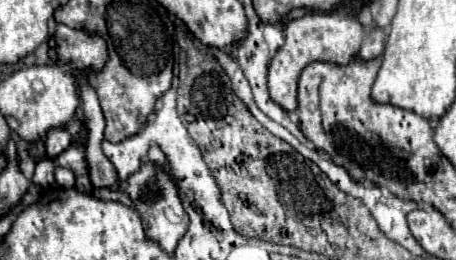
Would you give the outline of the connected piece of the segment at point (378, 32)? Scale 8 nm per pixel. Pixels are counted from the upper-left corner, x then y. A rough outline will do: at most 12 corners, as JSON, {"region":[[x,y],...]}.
{"region":[[384,28],[366,34],[358,56],[372,60],[384,50]]}

